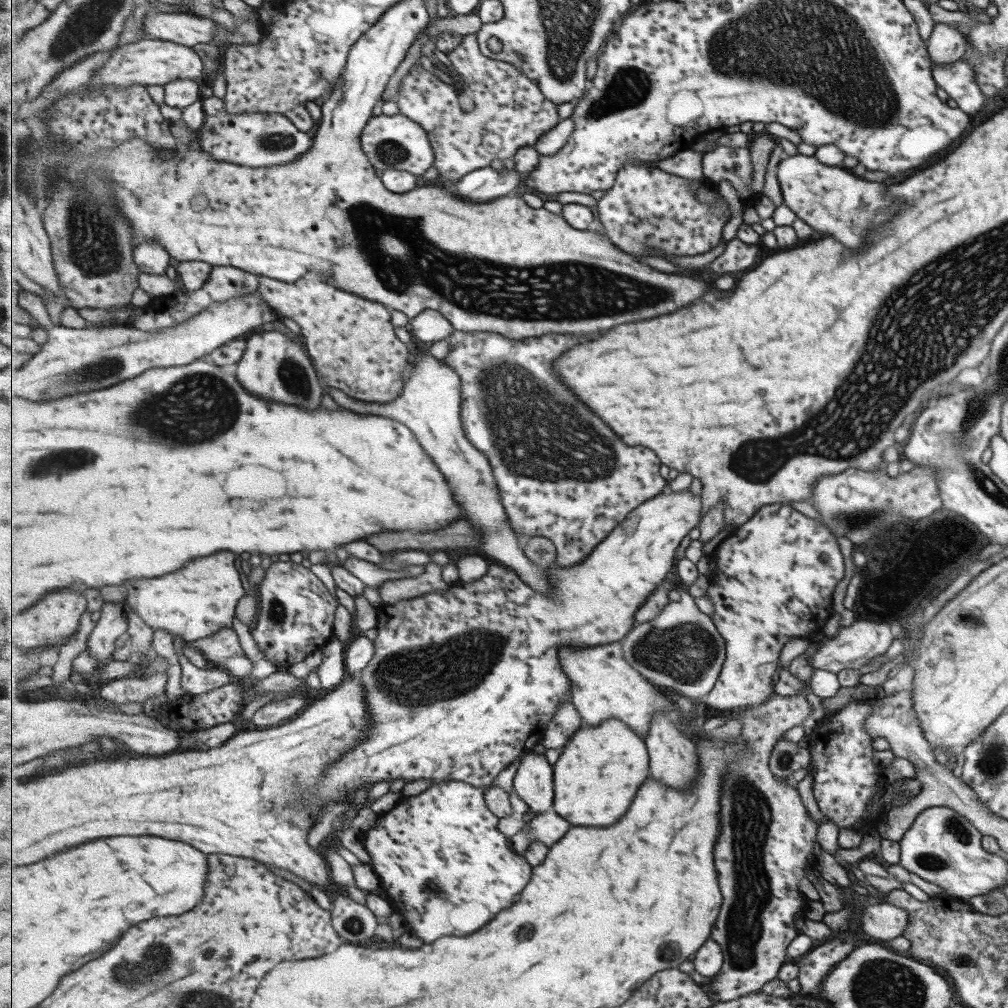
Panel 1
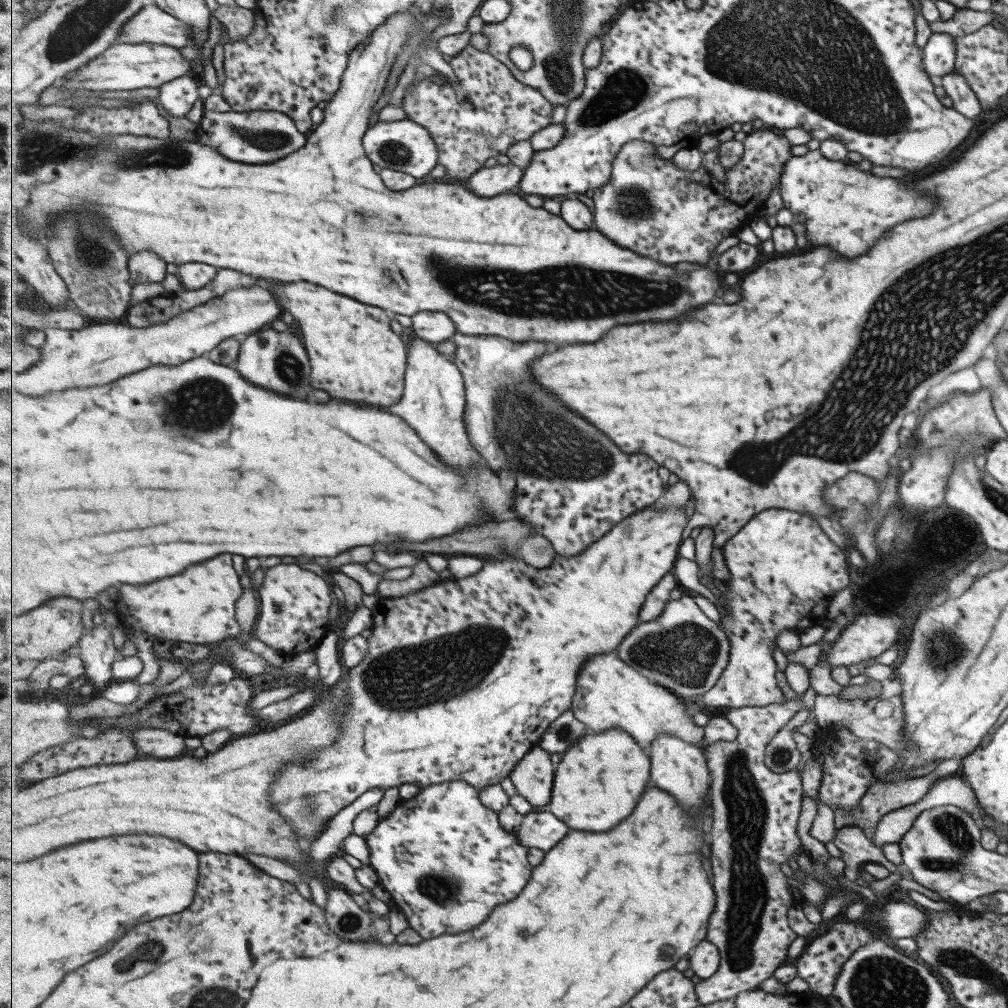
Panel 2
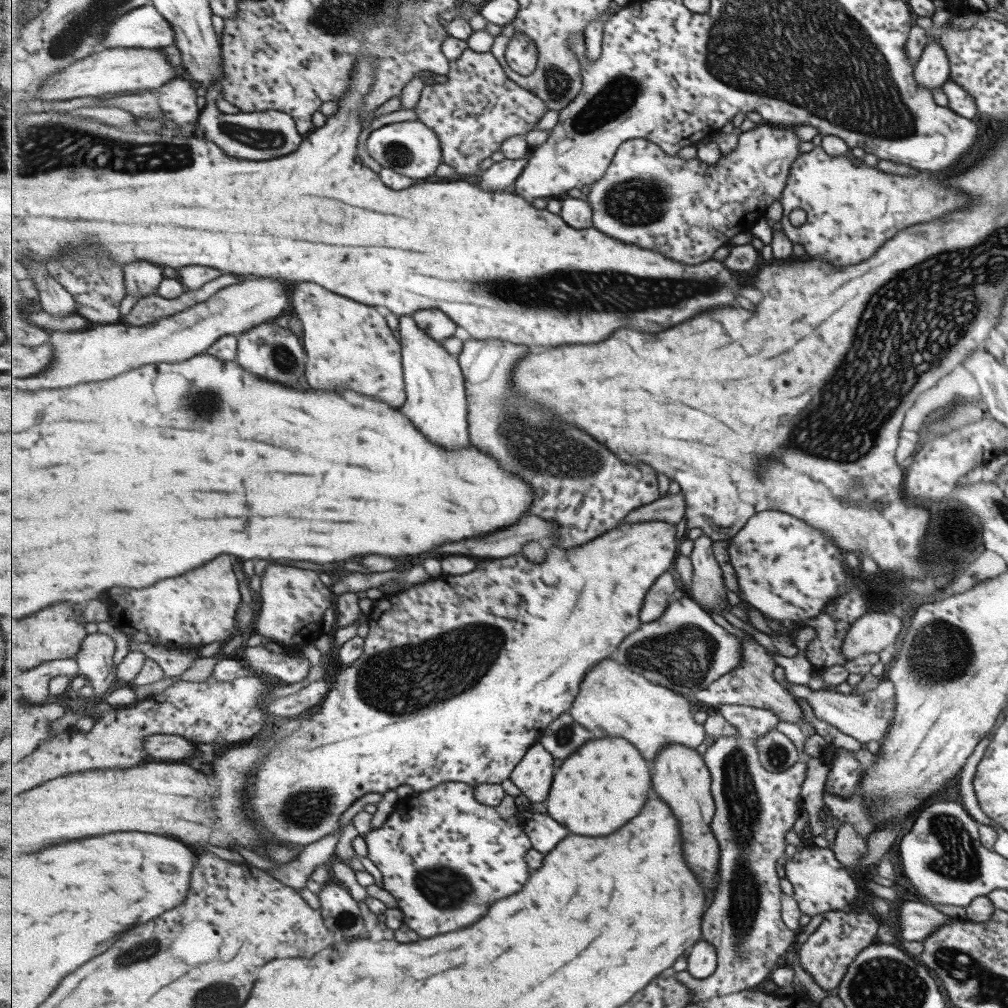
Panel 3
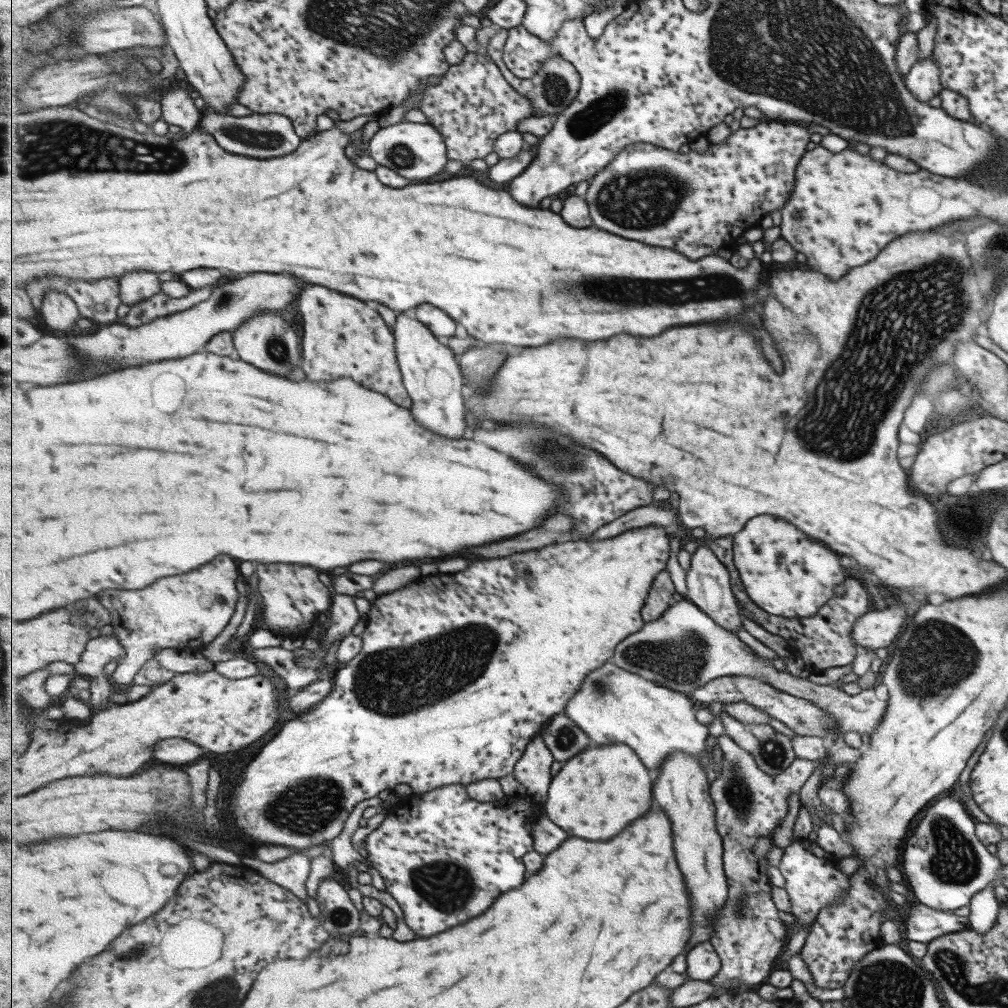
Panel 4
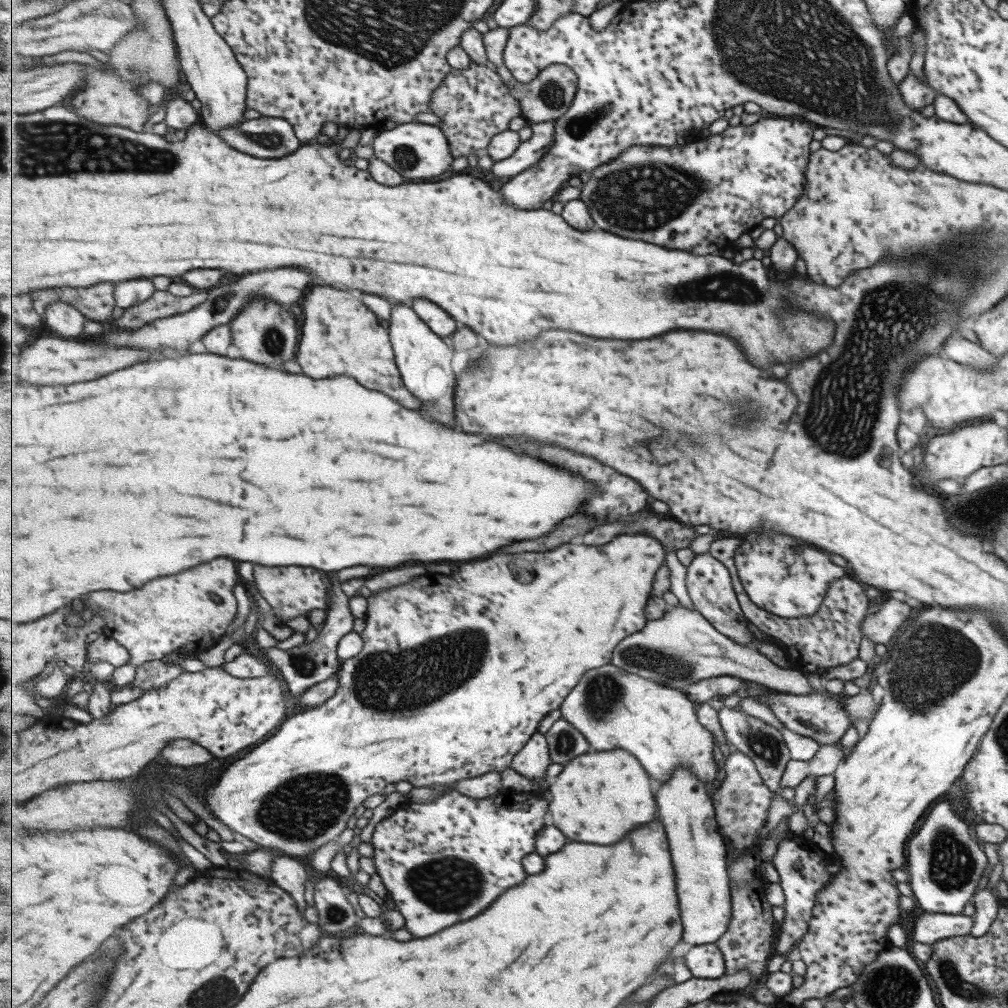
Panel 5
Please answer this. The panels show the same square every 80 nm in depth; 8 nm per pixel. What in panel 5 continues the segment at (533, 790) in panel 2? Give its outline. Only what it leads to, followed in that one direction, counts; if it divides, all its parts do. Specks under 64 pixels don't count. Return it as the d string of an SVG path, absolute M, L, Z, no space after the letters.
M537 731L513 759L512 768L533 781L543 781L551 763L552 756L547 737Z

